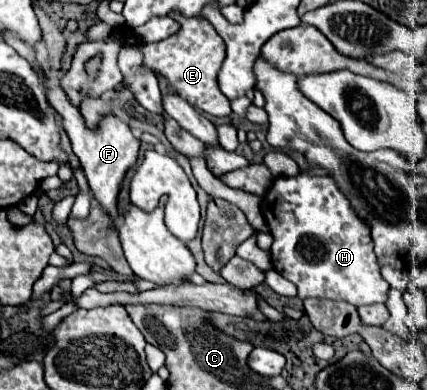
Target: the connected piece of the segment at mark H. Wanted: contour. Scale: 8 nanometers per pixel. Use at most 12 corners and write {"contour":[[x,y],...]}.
{"contour":[[334,179],[262,199],[300,299],[386,301],[370,231]]}

